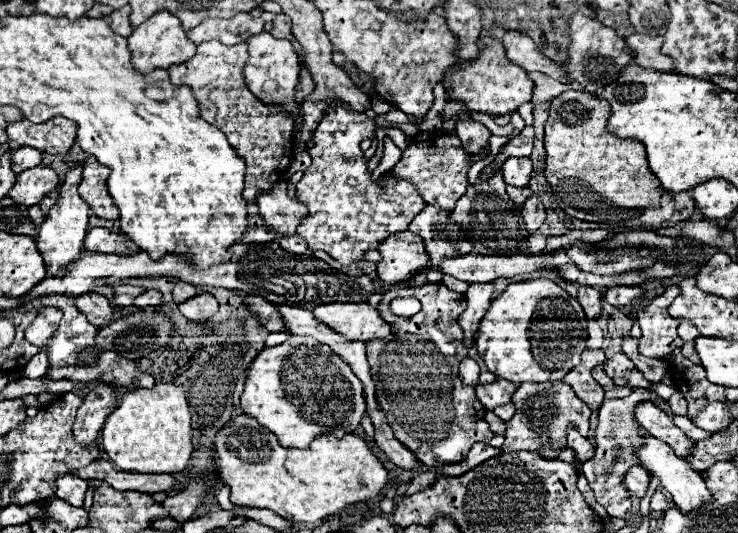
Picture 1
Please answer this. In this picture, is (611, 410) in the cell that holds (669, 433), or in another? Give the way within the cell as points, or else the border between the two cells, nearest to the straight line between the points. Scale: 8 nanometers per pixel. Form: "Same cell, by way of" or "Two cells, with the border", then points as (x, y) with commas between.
Two cells, with the border (648, 435), (648, 432), (644, 431), (637, 422), (635, 414), (636, 405), (641, 404), (641, 402), (652, 402), (661, 410), (673, 416)

